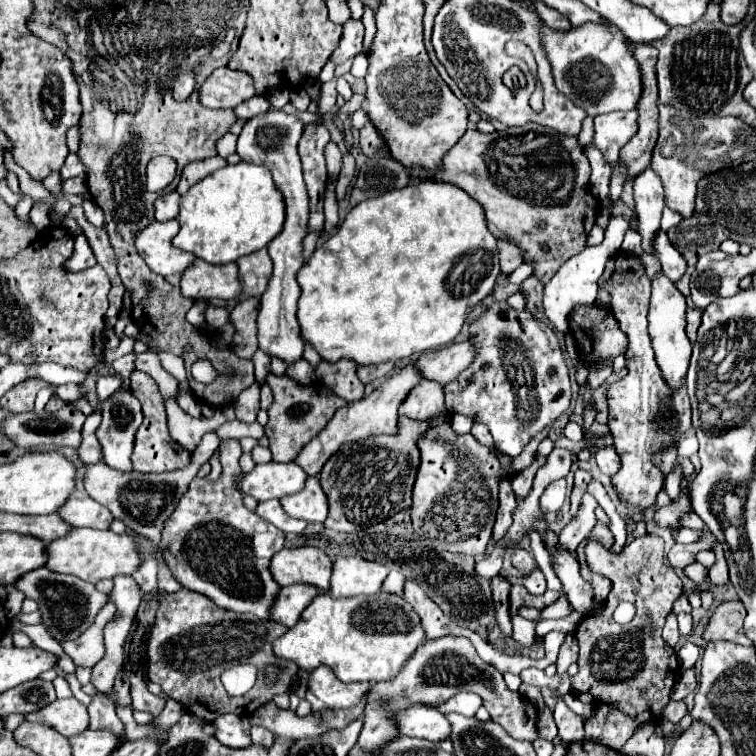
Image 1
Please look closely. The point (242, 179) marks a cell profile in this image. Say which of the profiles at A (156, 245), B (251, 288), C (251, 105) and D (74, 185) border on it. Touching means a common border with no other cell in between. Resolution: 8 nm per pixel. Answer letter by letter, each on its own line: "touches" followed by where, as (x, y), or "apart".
A: touches (177, 246)
B: touches (250, 253)
C: apart
D: apart

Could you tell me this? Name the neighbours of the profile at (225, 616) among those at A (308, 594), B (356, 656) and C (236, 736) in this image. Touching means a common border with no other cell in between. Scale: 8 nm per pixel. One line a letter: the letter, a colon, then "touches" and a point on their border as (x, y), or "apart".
A: touches (280, 622)
B: touches (276, 639)
C: touches (230, 713)

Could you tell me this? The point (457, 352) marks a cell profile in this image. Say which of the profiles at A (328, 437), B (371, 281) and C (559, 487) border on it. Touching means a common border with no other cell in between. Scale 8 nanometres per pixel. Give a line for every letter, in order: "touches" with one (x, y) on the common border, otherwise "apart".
A: touches (418, 369)
B: touches (435, 348)
C: apart

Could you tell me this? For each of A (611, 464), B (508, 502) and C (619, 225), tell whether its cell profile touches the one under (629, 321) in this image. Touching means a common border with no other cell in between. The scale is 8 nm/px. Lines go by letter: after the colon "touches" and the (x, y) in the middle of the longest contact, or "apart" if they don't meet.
A: touches (620, 461)
B: apart
C: touches (603, 269)

